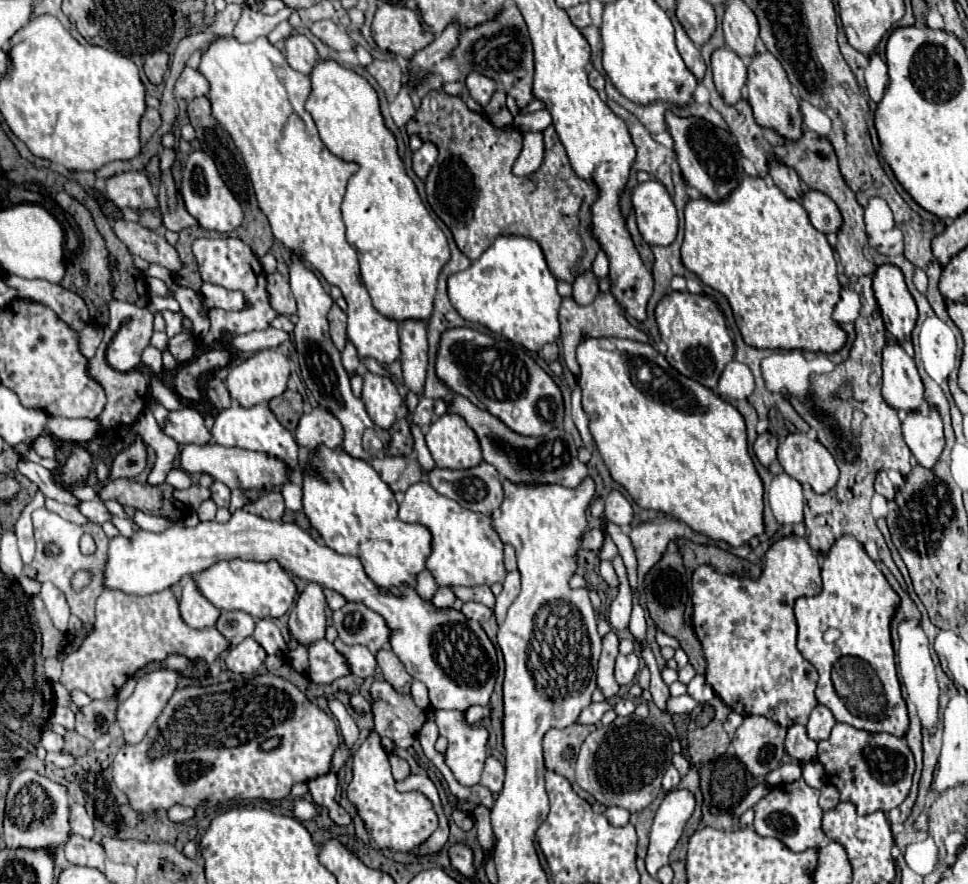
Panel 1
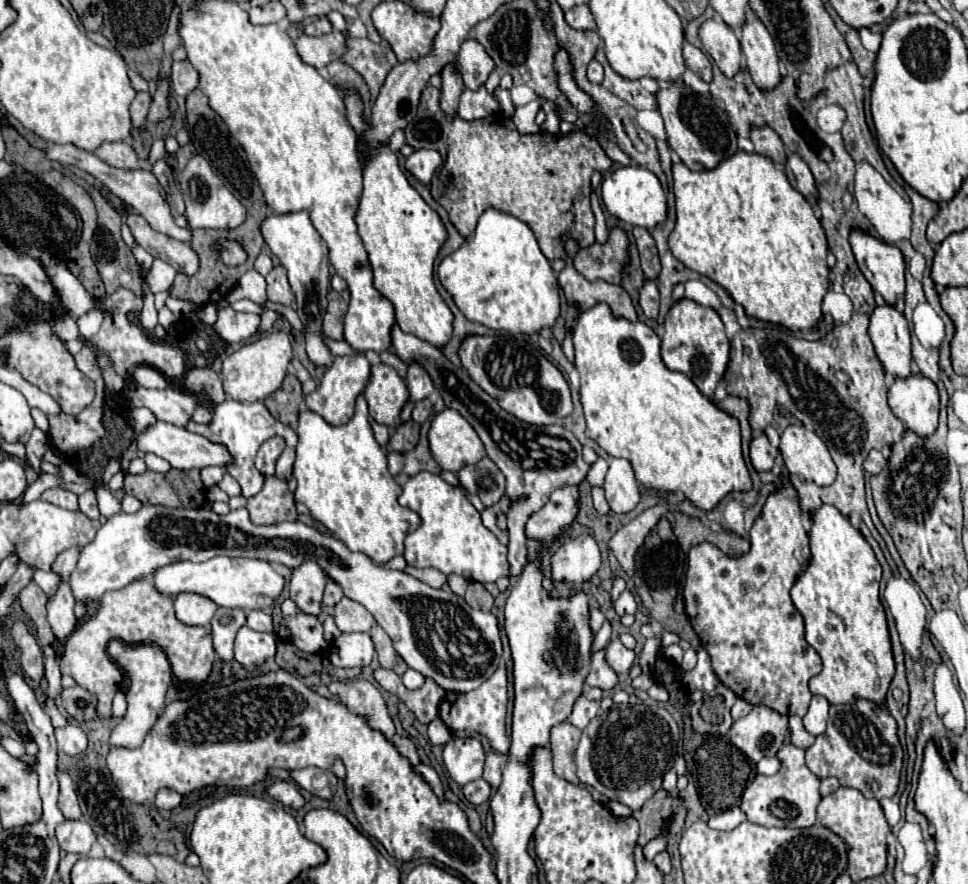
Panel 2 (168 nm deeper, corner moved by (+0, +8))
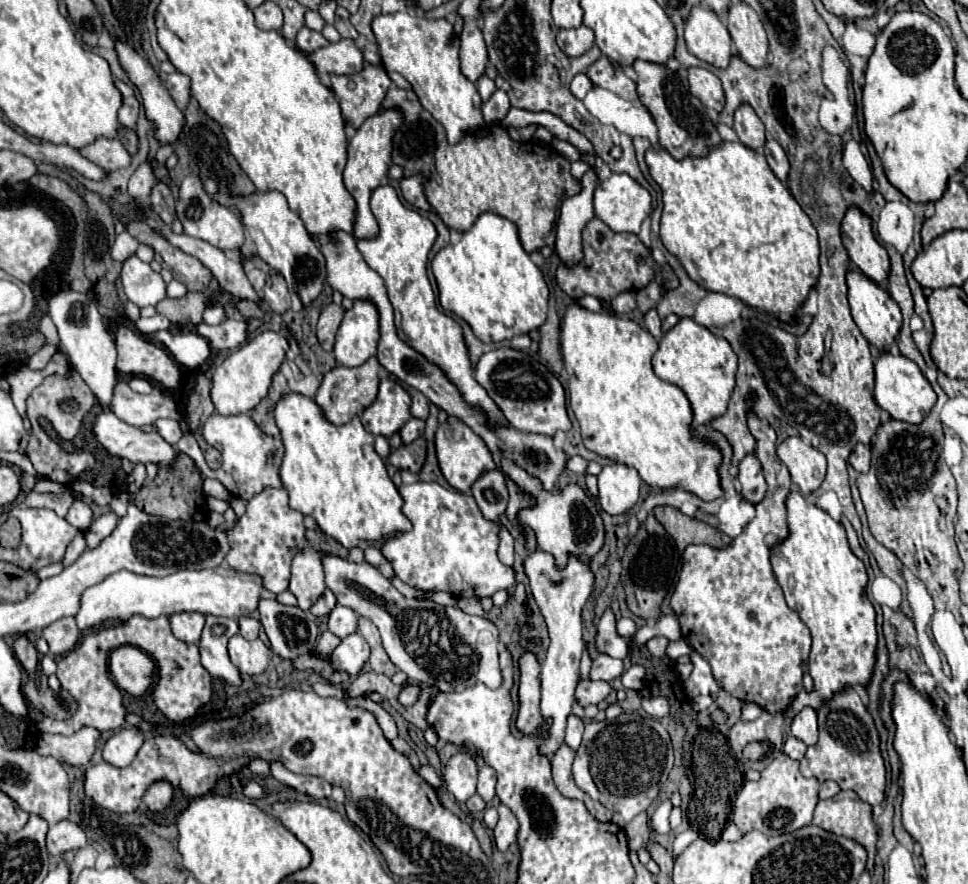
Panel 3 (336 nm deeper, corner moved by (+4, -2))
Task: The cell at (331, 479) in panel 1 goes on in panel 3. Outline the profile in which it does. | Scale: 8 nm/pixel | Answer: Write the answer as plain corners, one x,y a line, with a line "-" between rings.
287,393
275,405
275,423
281,431
281,439
285,445
283,463
279,469
281,483
289,493
291,509
301,511
303,515
311,515
325,535
339,541
343,547
367,547
381,545
395,531
407,531
411,527
409,519
403,515
403,499
387,475
383,459
373,449
373,435
365,431
361,419
355,417
347,425
333,425
325,419
323,411
319,411
315,399

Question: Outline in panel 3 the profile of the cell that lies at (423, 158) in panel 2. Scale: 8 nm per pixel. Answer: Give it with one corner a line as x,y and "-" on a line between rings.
421,175
401,179
401,193
409,205
423,209
423,211
431,211
431,205
427,203
427,199
423,195
423,177

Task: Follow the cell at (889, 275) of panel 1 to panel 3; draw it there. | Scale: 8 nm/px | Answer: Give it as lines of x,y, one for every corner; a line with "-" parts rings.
849,207
845,213
841,237
851,263
861,273
865,273
875,283
881,283
889,277
889,255
885,247
873,237
871,219
859,207

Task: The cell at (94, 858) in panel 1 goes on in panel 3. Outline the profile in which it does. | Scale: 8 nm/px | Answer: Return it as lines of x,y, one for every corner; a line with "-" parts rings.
67,819
51,825
47,831
47,851
51,855
63,855
65,851
81,849
83,845
87,845
87,837
83,829

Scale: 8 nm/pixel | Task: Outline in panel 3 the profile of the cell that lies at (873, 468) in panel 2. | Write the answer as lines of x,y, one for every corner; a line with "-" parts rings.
857,443
857,447
853,447
853,451
849,455
849,463
857,471
867,471
869,469
869,461
871,461
871,451
863,443

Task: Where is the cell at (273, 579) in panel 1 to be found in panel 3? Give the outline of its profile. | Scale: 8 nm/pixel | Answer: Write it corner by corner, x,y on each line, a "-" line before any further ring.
225,565
203,569
203,571
181,569
167,577
147,577
147,575
135,575
131,571
119,571
117,575
109,575
109,579
81,593
81,603
79,603
75,621
77,621
77,627
83,631
107,619
125,621
133,615
155,619
159,615
169,617
183,611
239,619
243,615
251,615
253,611
257,611
261,593
263,593
263,583
259,575
239,573

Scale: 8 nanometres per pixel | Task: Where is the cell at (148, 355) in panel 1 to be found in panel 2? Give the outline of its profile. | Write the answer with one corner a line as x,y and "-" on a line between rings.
143,283
143,293
145,293
145,297
143,297
145,305
143,305
143,311
141,311
141,315
139,315
139,319
141,319
141,327
145,329
145,333
149,333
149,337
155,337
157,311
155,311
155,307
153,307
153,295
149,293
147,283

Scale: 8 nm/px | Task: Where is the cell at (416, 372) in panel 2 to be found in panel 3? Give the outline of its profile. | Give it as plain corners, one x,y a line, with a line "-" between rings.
413,393
413,403
411,403
411,415
417,419
427,419
429,415
429,401
423,393

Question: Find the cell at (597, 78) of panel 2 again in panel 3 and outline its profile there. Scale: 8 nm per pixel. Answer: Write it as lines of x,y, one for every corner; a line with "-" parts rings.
579,73
579,75
571,81
571,87
569,87
569,89
571,89
571,93
573,93
577,99
583,99
591,87
593,87
593,85
591,85
589,77
587,77
585,73

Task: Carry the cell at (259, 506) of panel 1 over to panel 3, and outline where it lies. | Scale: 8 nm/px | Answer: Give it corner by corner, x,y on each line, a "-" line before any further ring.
263,489
259,495
255,495
247,503
245,515
233,527
227,529
227,535
229,535
229,553
225,561
229,563
231,569
259,575
263,587
273,595
287,591
293,551
301,547
305,539
305,525
303,513
293,511
289,507
289,495
285,489

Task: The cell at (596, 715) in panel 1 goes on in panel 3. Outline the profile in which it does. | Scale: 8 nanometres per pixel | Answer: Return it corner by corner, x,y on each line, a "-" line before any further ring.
571,715
567,721
567,733
565,733
565,743
571,749
577,749
581,745
581,735
583,735
583,719

